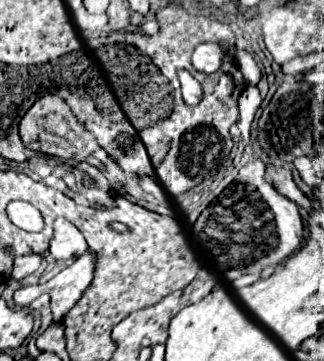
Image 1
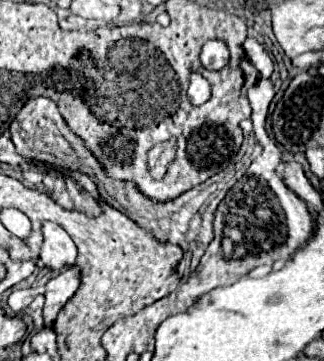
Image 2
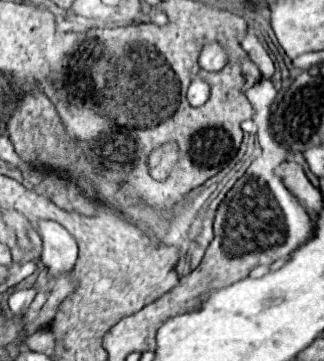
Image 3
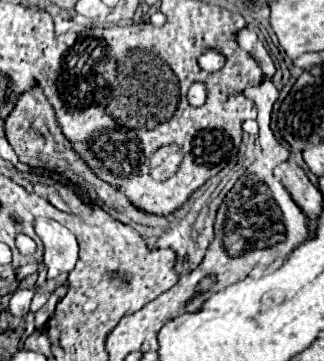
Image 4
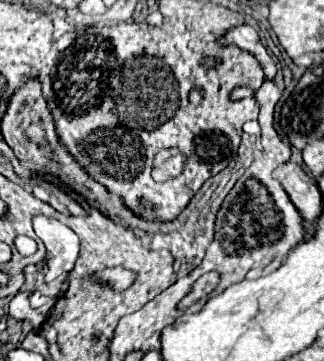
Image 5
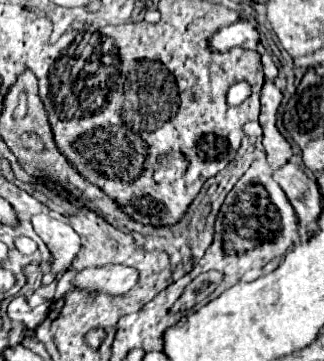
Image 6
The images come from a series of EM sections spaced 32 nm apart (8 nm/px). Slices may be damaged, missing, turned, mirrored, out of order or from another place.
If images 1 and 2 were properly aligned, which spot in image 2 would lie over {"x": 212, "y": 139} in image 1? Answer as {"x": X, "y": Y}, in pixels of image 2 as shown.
{"x": 220, "y": 134}

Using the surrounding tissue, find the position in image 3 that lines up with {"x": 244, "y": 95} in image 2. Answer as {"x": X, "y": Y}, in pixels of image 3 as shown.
{"x": 244, "y": 95}

